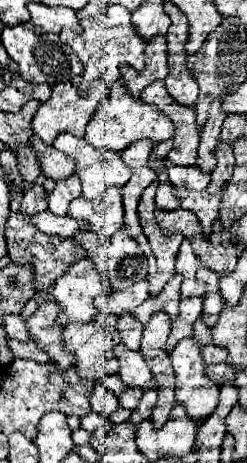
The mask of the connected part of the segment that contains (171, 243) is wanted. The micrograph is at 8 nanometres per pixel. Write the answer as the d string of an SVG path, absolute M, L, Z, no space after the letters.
M155 220L143 222L143 234L149 238L153 254L157 258L157 272L149 276L149 284L151 284L149 292L151 296L155 296L163 290L167 280L175 274L175 258L177 258L184 236L180 233L163 233L163 230L159 230L159 224Z

